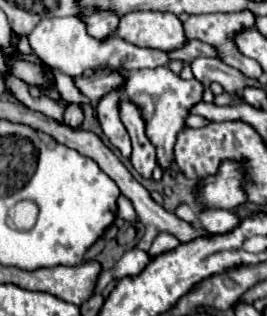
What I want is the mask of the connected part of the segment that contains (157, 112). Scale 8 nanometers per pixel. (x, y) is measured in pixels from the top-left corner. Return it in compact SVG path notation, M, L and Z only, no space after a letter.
M166 65L154 67L154 69L140 69L130 73L126 81L126 95L130 97L132 103L138 105L142 119L146 121L148 127L148 137L152 143L156 143L156 149L160 151L158 155L158 165L168 167L174 159L172 155L172 143L176 141L176 131L184 129L184 119L188 115L188 109L202 99L204 85L196 79L184 81L176 73L172 73Z

